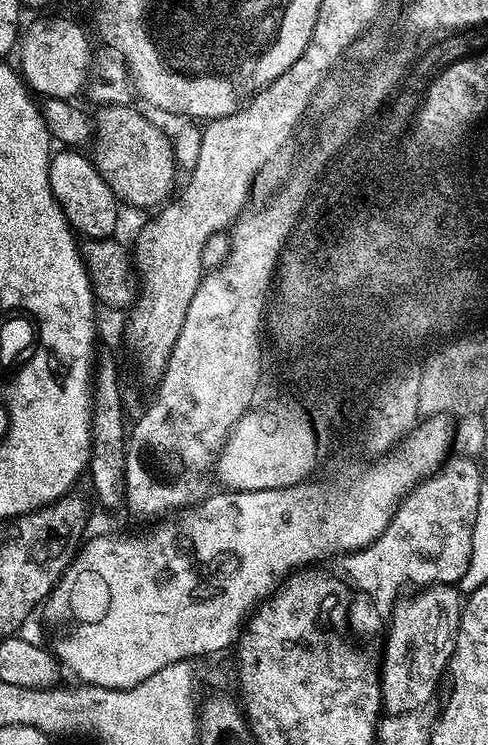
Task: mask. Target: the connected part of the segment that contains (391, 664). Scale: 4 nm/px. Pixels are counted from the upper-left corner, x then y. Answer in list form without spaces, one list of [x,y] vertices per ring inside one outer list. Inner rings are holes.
[[[433,584],[417,592],[420,593],[409,600],[398,600],[386,624],[388,641],[382,644],[380,698],[383,711],[394,716],[419,712],[427,705],[424,703],[440,684],[440,675],[448,672],[448,661],[454,654],[460,629],[462,593],[459,587]]]

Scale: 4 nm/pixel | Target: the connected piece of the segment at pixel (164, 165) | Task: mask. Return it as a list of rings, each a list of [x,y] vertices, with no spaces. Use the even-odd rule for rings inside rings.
[[[113,104],[101,107],[99,112],[100,117],[96,116],[94,120],[90,159],[98,174],[102,174],[106,186],[110,186],[121,205],[143,210],[163,205],[177,187],[178,167],[172,141],[157,124],[151,119],[148,121],[136,106]]]

